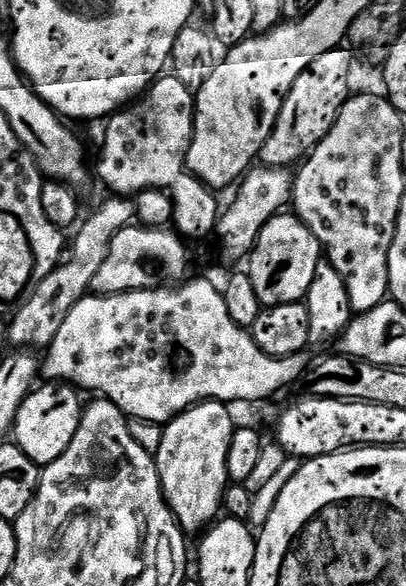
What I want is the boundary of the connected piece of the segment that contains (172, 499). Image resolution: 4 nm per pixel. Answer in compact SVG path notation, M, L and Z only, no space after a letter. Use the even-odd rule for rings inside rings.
M213 401L198 402L196 406L190 406L172 422L163 426L163 439L159 449L154 451L155 467L159 473L167 506L175 513L175 519L184 531L202 531L208 524L214 523L223 510L223 493L229 485L226 458L229 456L230 441L233 440L237 429L237 422L231 419L231 414L227 410L230 409L224 403Z

